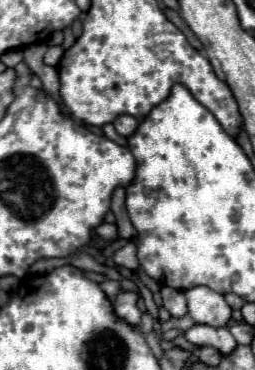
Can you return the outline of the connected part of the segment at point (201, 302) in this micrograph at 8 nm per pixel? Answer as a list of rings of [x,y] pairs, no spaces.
[[[193,287],[185,291],[189,315],[195,323],[211,325],[211,327],[225,327],[231,319],[231,307],[227,305],[225,297],[215,293],[209,287]]]

